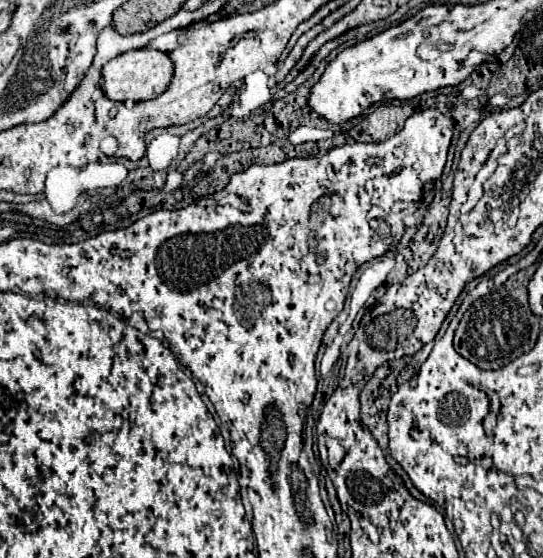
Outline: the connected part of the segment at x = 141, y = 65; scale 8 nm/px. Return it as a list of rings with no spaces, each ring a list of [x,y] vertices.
[[[132,49],[106,63],[102,75],[102,89],[112,101],[146,101],[158,97],[170,87],[170,79],[174,77],[174,63],[168,53],[154,49]]]

